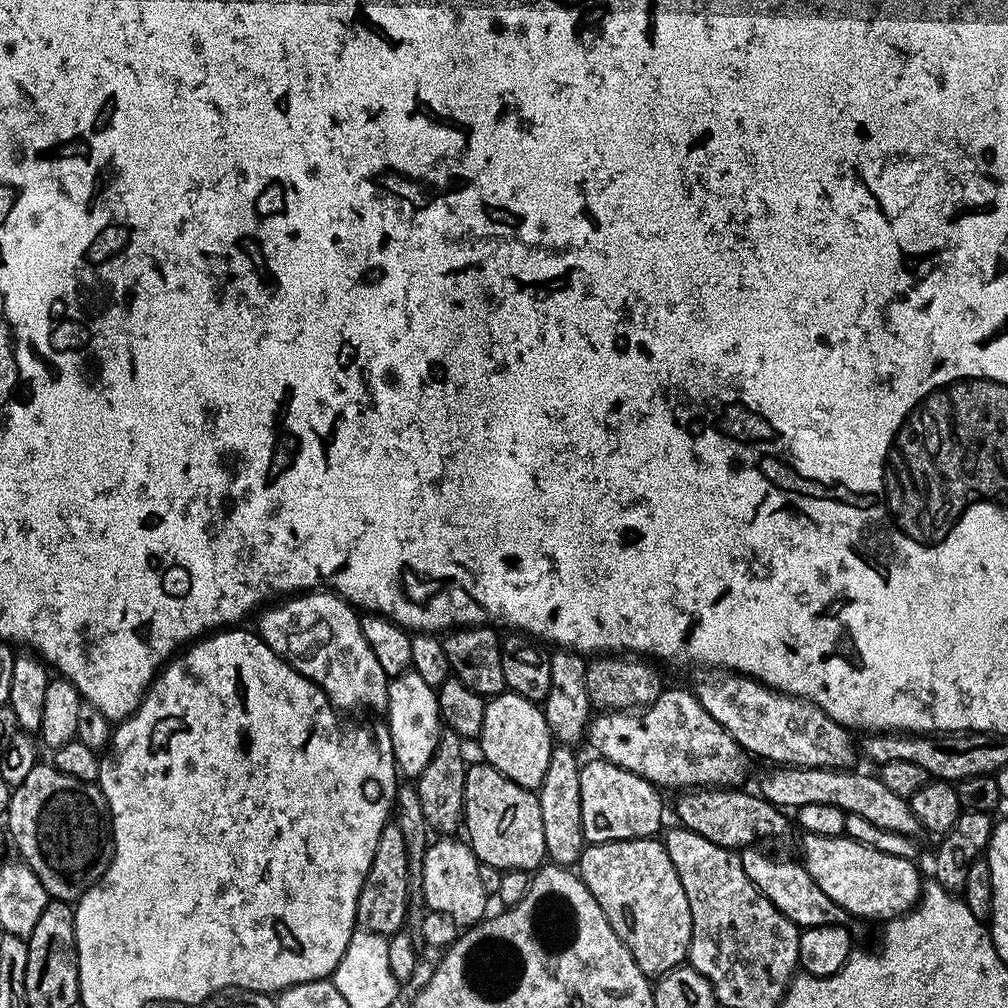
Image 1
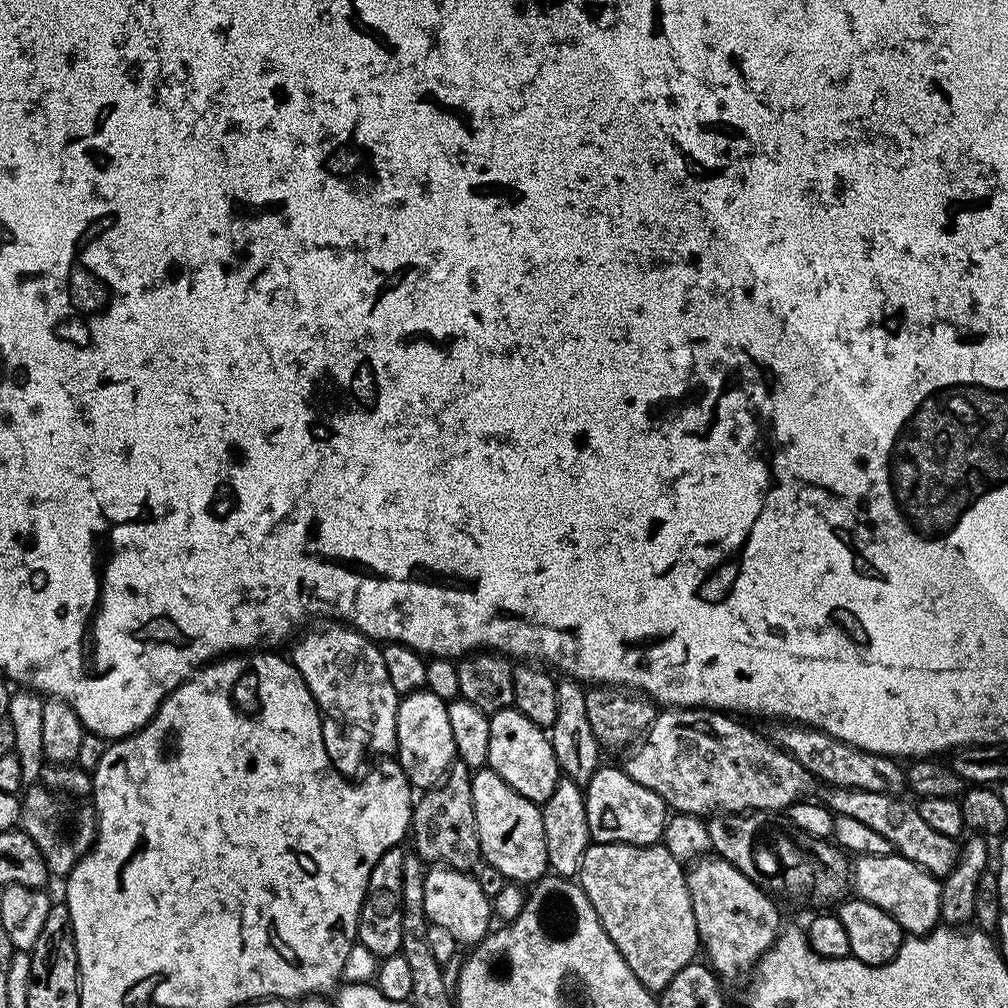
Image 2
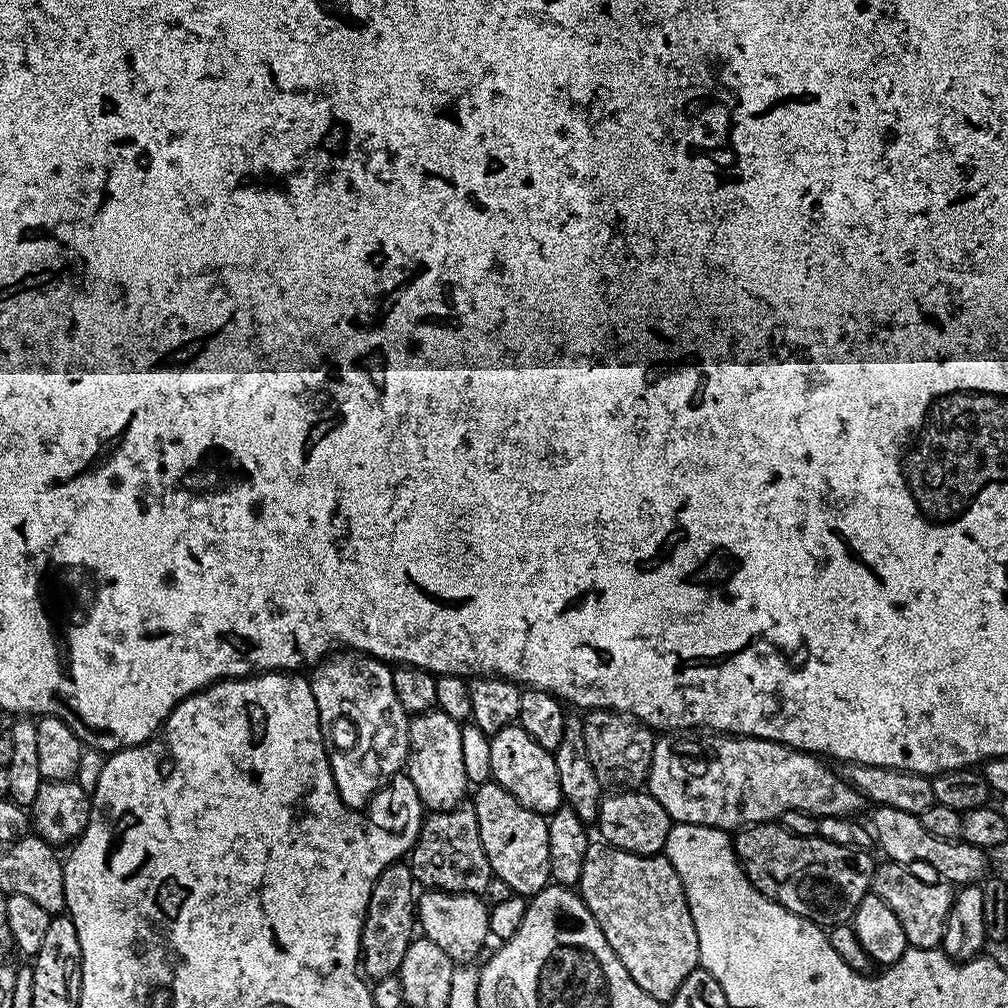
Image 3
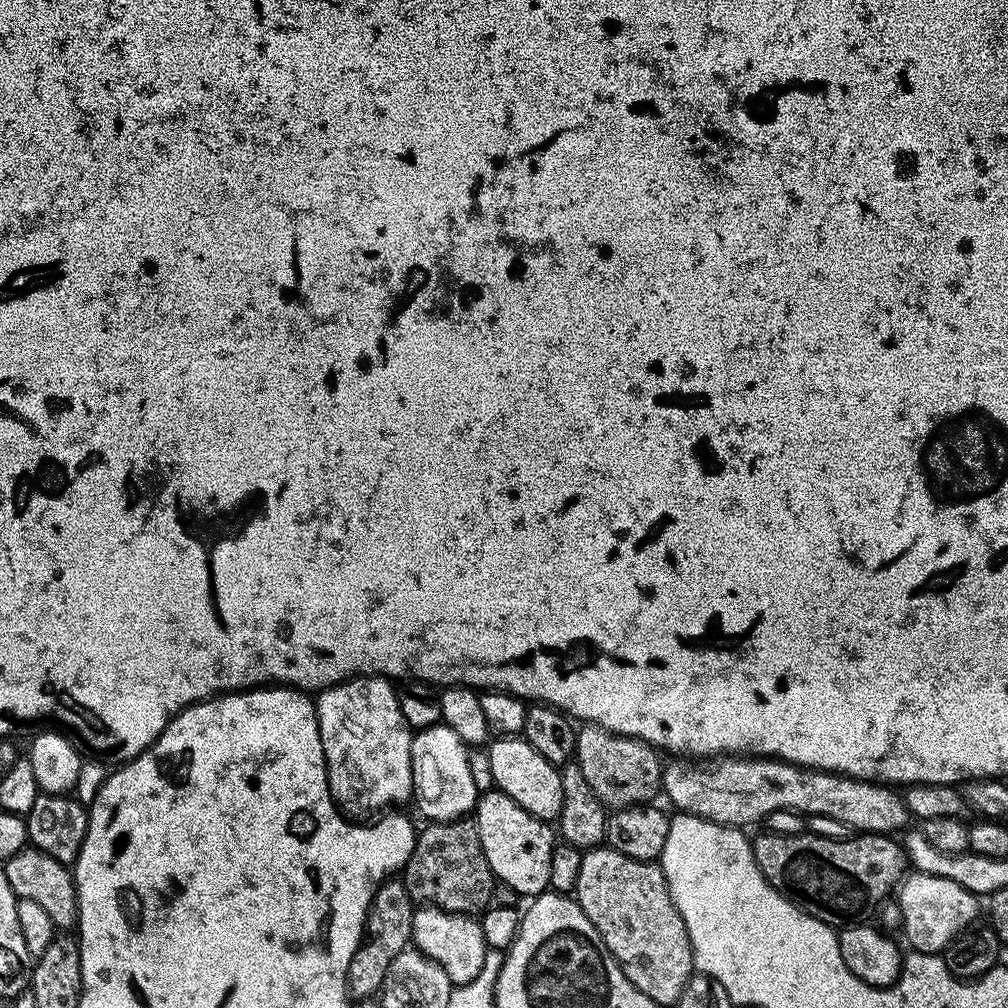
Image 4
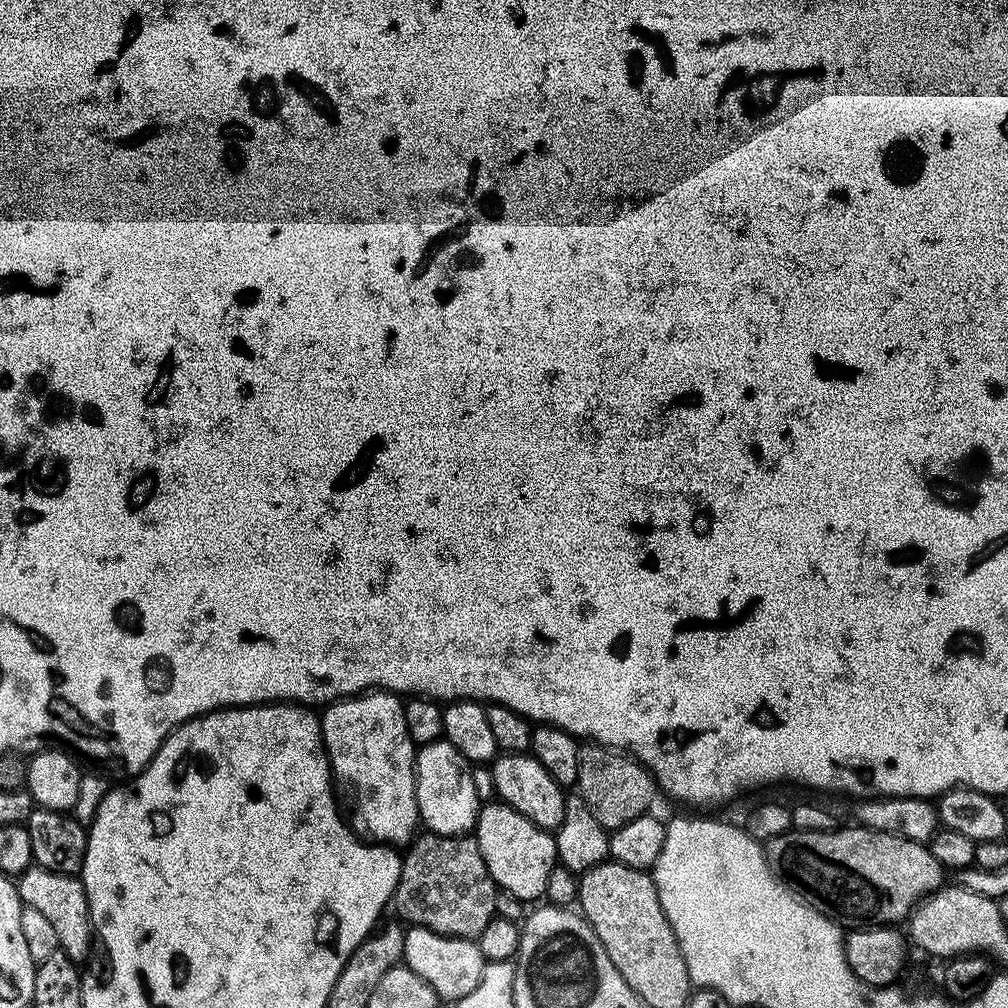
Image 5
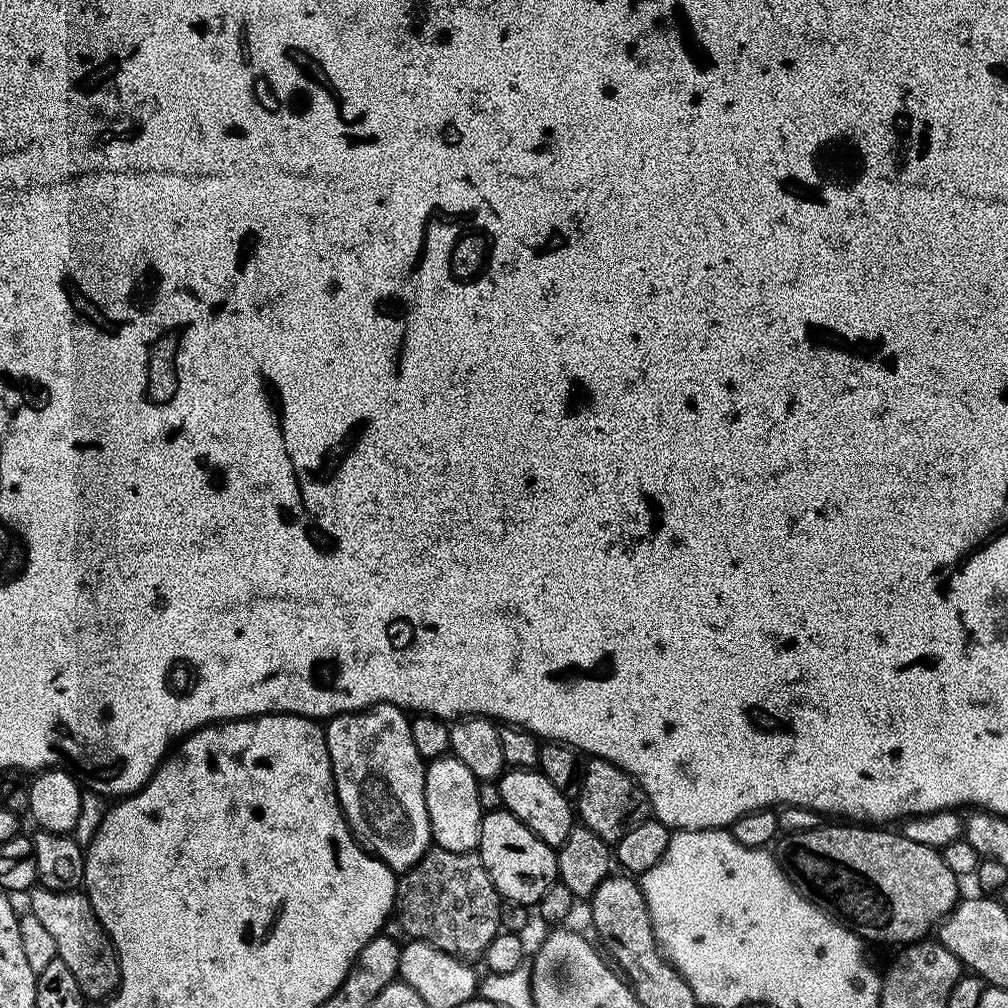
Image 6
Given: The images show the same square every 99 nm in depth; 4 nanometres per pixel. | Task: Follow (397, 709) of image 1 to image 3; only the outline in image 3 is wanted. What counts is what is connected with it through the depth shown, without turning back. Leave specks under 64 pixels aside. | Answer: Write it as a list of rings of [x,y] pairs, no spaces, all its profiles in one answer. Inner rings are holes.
[[[433,710],[421,712],[411,717],[408,725],[408,763],[406,774],[410,782],[414,782],[414,790],[418,790],[418,798],[425,809],[432,812],[449,812],[457,807],[464,796],[464,791],[470,788],[465,767],[462,762],[462,734],[461,725],[445,712]]]

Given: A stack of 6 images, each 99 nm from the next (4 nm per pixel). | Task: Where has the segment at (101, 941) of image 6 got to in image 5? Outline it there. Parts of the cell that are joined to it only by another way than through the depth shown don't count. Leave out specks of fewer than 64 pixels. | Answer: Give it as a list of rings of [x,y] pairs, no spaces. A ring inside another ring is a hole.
[[[33,866],[18,877],[15,886],[21,905],[39,910],[53,924],[58,934],[60,951],[65,952],[71,960],[83,962],[92,952],[92,940],[94,944],[92,915],[88,909],[83,879],[79,875],[67,876]]]

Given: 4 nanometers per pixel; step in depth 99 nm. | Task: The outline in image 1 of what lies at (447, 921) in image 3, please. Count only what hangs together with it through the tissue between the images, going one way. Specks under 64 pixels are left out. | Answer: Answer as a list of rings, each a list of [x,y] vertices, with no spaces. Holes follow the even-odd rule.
[[[436,838],[425,850],[422,866],[422,890],[424,903],[431,911],[450,914],[454,922],[461,926],[479,924],[489,911],[490,897],[482,890],[482,878],[478,878],[480,861],[472,853],[471,847],[463,839]]]

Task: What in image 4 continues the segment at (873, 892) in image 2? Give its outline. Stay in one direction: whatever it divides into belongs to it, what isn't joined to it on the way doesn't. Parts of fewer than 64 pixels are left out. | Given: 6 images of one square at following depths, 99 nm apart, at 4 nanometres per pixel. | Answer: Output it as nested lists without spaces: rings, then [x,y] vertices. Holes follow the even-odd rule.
[[[925,872],[905,875],[898,888],[898,903],[903,920],[902,935],[908,939],[907,947],[933,954],[943,953],[957,936],[977,923],[976,915],[982,912],[981,901],[973,892],[967,892],[950,878],[927,876]]]

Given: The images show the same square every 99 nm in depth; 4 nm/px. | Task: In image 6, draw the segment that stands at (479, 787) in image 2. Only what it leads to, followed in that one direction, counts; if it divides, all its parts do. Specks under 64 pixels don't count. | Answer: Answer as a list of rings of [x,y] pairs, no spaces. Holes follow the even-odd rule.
[[[503,810],[483,813],[478,851],[494,886],[505,901],[525,906],[539,905],[542,894],[557,883],[556,852],[525,824],[518,822],[514,814]]]

